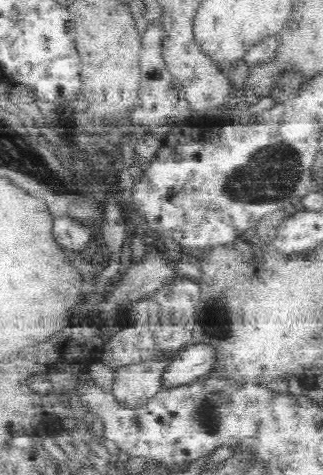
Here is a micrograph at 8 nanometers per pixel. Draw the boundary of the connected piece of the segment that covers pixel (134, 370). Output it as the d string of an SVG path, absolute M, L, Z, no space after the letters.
M163 358L153 363L137 363L117 369L114 372L115 382L112 387L117 403L135 408L161 392L163 390L163 386L160 385L161 375L169 360Z

